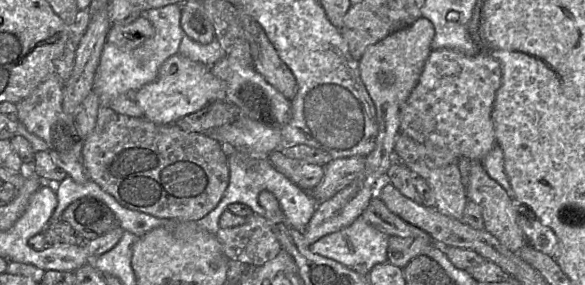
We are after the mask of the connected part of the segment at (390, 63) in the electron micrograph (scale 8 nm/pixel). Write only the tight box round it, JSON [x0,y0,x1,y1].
[359,17,434,193]

